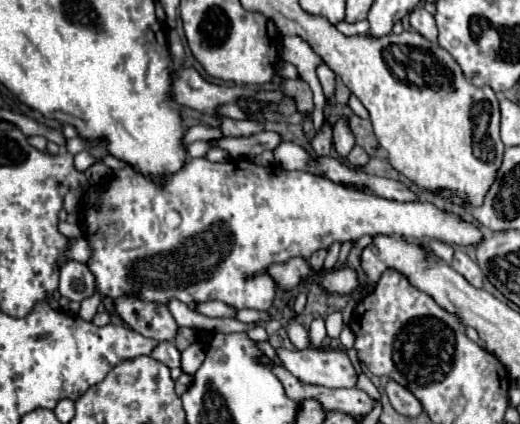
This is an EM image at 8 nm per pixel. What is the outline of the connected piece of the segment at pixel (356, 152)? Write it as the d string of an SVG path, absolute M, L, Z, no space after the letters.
M358 145L350 151L350 155L348 155L346 159L348 159L348 161L350 161L350 165L352 165L352 167L356 167L356 169L358 169L358 167L364 167L364 165L370 161L368 153L366 153L362 147L358 147Z

